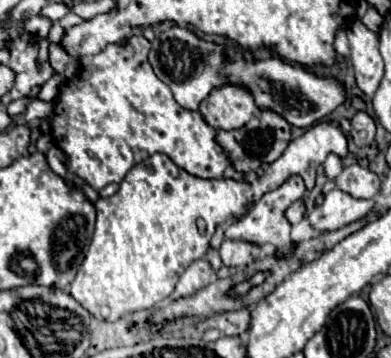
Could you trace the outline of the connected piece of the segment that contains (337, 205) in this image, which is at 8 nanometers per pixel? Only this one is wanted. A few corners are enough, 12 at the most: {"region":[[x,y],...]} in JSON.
{"region":[[334,188],[308,222],[318,232],[366,218],[374,200]]}

